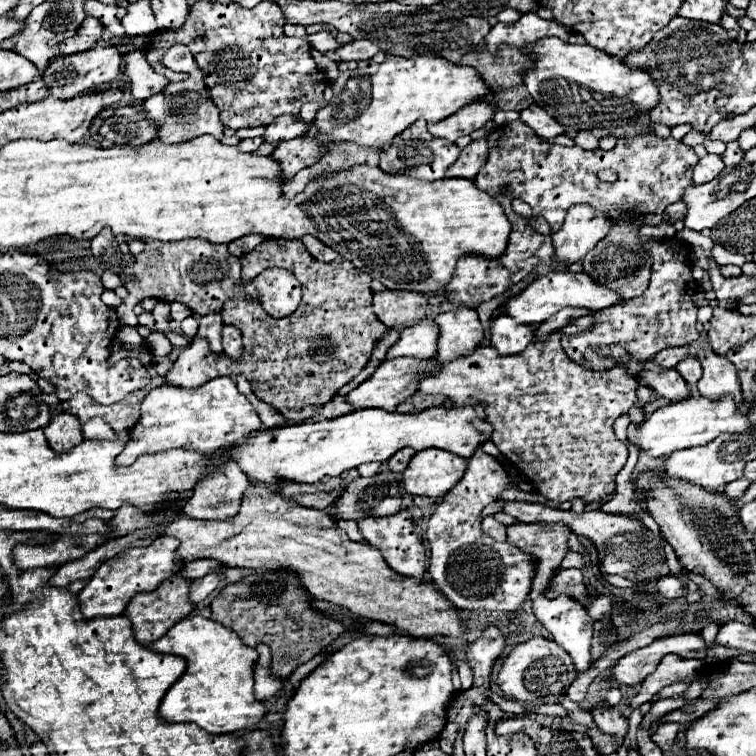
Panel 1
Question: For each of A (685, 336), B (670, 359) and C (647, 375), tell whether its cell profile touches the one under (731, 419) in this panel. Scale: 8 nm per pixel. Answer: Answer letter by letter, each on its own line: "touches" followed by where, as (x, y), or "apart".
A: apart
B: apart
C: touches (681, 400)

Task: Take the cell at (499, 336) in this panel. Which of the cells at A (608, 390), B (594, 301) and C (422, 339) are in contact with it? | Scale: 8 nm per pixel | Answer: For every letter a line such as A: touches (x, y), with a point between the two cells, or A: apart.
A: touches (511, 355)
B: touches (515, 320)
C: apart

